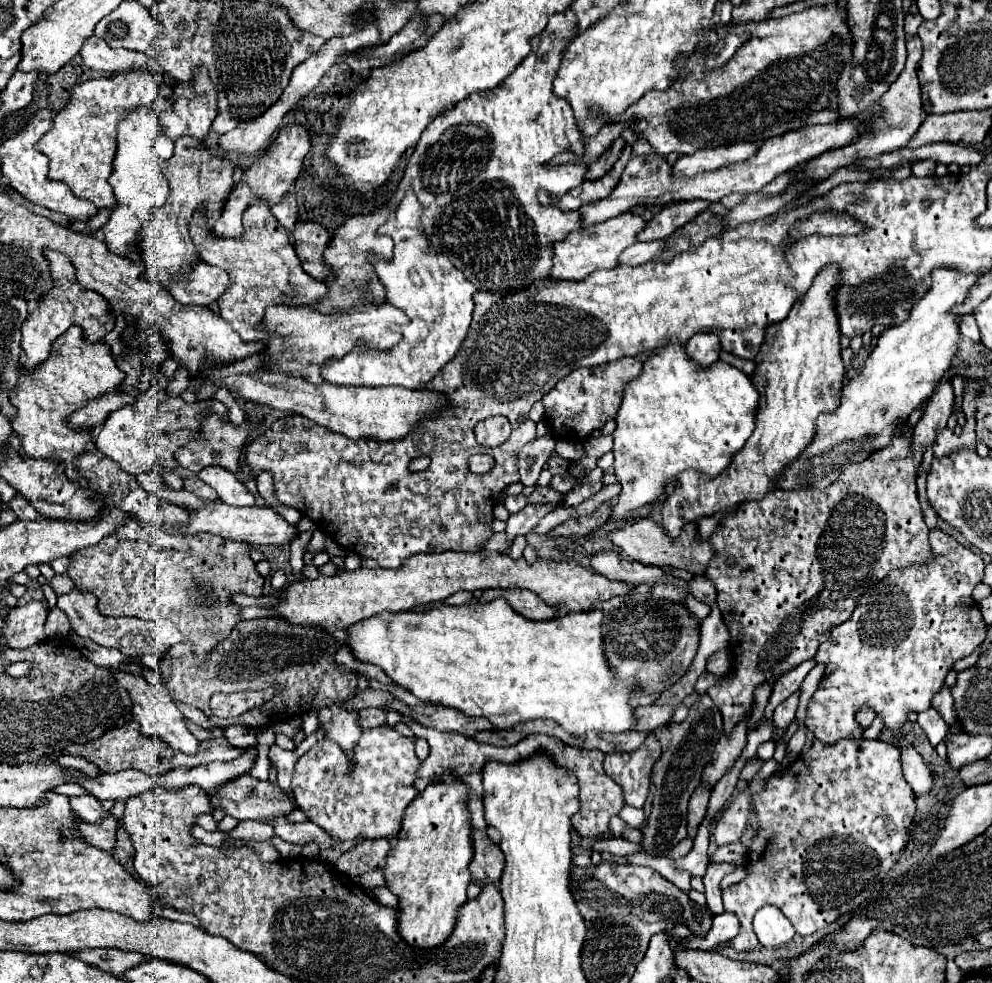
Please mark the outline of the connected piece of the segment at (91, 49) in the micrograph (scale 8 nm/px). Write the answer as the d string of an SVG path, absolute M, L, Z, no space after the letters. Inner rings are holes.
M94 35L90 39L86 39L86 43L82 43L80 57L86 67L96 69L96 71L106 71L106 73L122 73L128 69L138 69L150 61L150 57L146 53L112 49Z

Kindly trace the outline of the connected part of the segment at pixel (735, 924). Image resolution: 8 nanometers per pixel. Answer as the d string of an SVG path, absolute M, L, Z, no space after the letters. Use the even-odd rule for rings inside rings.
M724 911L724 913L714 917L712 929L708 931L706 937L702 937L702 939L692 937L692 939L682 941L682 943L684 943L684 949L714 949L718 943L732 941L738 935L738 929L740 929L738 917L734 913Z

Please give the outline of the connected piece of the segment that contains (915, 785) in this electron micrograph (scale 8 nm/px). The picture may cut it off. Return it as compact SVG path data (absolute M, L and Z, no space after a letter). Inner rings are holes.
M902 747L902 769L904 777L916 795L926 795L932 789L932 775L926 761L912 747Z

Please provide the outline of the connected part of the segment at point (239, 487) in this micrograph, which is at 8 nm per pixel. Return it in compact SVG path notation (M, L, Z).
M206 467L198 473L198 479L208 483L228 505L254 505L254 495L250 495L246 487L222 467Z

